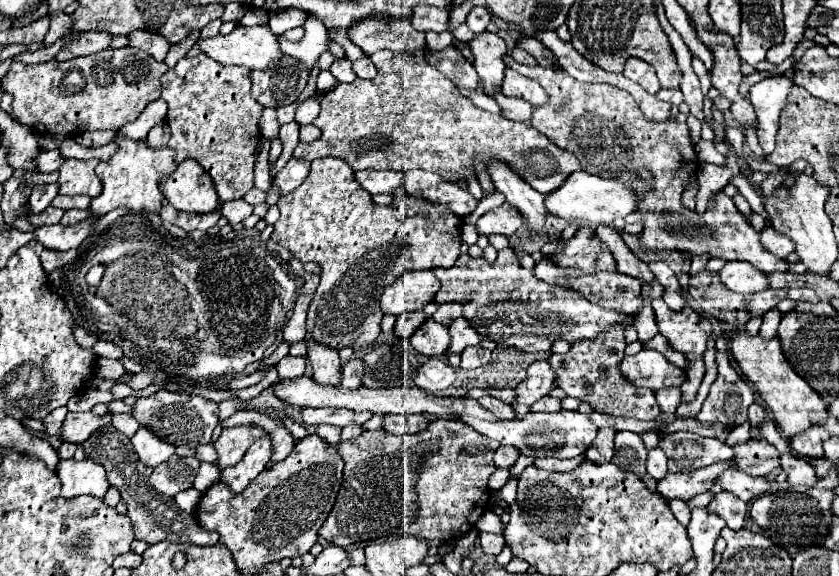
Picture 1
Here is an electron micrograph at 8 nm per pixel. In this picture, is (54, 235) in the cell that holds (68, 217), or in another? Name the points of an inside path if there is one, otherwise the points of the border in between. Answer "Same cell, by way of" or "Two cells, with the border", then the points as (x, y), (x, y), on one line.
Two cells, with the border (60, 223), (63, 226), (74, 226), (75, 224), (83, 223), (83, 220), (87, 221), (92, 215)

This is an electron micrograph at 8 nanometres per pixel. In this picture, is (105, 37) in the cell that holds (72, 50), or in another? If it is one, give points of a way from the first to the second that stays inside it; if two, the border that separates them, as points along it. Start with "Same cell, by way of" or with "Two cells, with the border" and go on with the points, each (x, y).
Same cell, by way of (78, 49)

